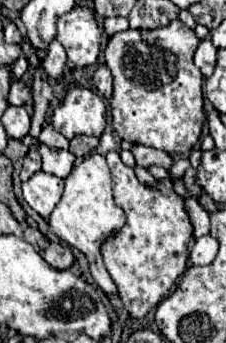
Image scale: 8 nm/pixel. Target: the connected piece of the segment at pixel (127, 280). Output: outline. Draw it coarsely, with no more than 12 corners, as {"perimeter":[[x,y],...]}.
{"perimeter":[[106,155],[126,225],[100,247],[124,309],[146,317],[188,261],[170,181]]}

